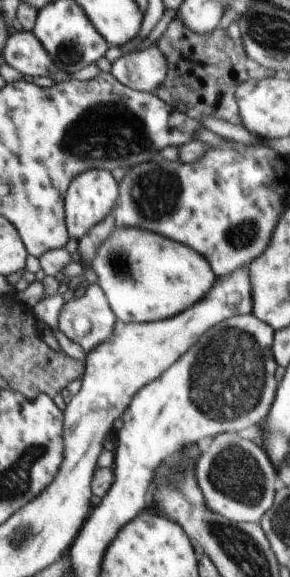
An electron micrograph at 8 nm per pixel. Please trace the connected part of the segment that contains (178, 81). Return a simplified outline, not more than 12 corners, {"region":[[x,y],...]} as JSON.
{"region":[[176,17],[159,45],[159,99],[195,119],[241,123],[242,44]]}

